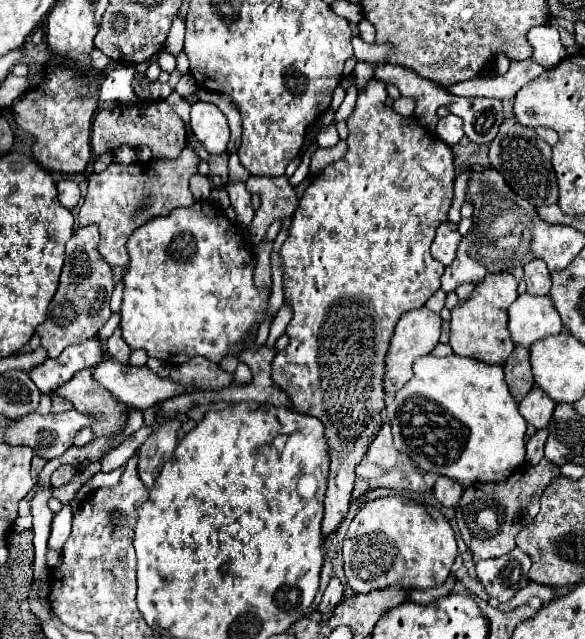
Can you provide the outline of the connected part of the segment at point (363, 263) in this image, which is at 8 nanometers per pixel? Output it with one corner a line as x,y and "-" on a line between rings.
374,77
358,91
356,107
346,119
350,129
348,153
308,185
292,215
288,239
280,247
284,301
292,309
292,321
286,327
290,343
272,361
272,381
290,397
292,409
318,417
324,425
330,455
324,535
336,531
346,517
354,471
382,427
384,361
394,327
402,313
422,307
440,289
440,275
444,273
444,265
430,257
430,243
436,227
448,219
456,177
452,151
434,133
416,125
414,119
402,119
392,107
386,107
386,99
386,83

